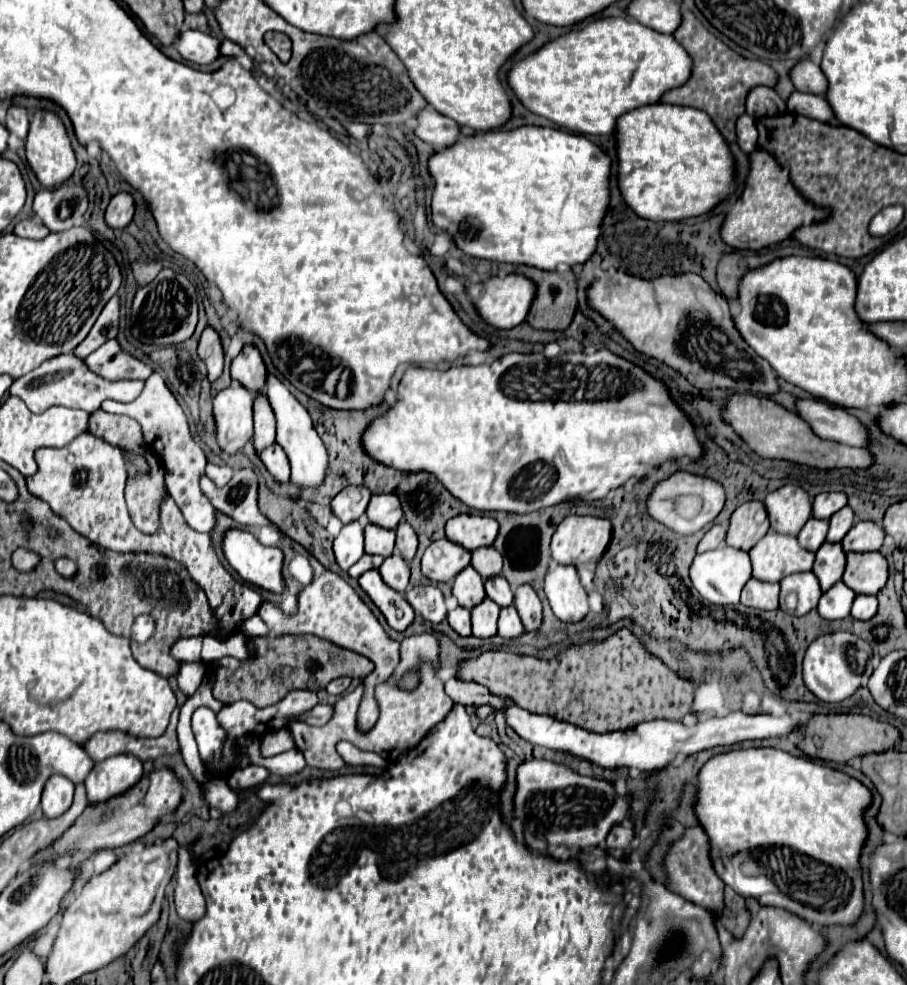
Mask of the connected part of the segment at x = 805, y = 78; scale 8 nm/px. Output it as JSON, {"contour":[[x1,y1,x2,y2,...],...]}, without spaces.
{"contour":[[801,61,793,71,791,79,795,87,801,93,813,93,813,95,825,95,827,93,827,77,823,75,821,67,811,61]]}

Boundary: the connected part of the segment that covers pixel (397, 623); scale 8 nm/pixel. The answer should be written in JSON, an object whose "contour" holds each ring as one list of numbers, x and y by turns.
{"contour":[[379,571,363,573,363,577,359,579,359,585,367,591,367,595,373,599,373,603,381,609,381,613,385,615,391,629,405,631,413,623,413,619,415,619,413,607,407,603,403,593,385,585]]}

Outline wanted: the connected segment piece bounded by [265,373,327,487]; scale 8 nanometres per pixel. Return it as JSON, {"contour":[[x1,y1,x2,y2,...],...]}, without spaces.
{"contour":[[267,373,265,381,267,397,273,405,275,417,277,417,277,443,285,449,289,461,291,461,291,481,301,487,315,487,323,481,325,469,327,469,327,451,323,441,319,439,317,431,313,429,311,417,307,409,293,397,293,393,271,373]]}

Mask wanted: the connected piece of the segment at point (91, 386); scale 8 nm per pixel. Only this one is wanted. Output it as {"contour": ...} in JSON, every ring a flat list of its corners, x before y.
{"contour":[[73,353,67,355,57,355,45,363,41,363,37,369,31,373,23,375,21,379,15,379,9,393,23,399,25,405,33,413,43,413,45,409,53,405,63,405,63,407,73,407,73,409,83,409,87,413,93,413,105,399,115,399,121,403,129,403,135,397,141,395,145,381,137,379,127,379,127,381,109,381,85,365,85,361]]}

